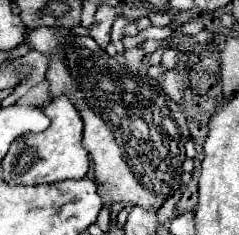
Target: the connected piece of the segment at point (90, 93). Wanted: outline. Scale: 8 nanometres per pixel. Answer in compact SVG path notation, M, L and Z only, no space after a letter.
M39 26L27 32L25 44L49 58L49 68L45 74L49 94L53 98L67 96L83 118L83 146L89 150L95 162L95 180L99 182L99 196L103 198L103 204L159 210L161 204L181 186L181 164L185 160L183 144L189 140L189 128L181 108L163 92L157 80L149 78L145 72L133 72L117 64L113 56L97 48L97 42L91 36L75 36L63 26Z

